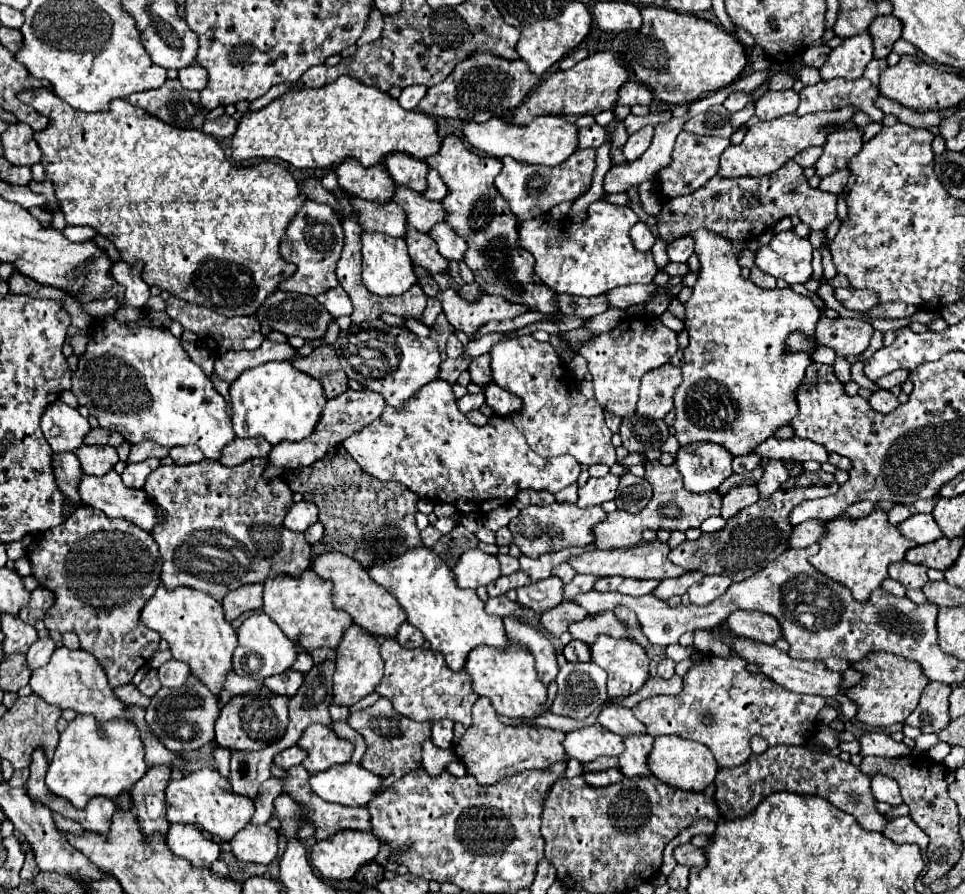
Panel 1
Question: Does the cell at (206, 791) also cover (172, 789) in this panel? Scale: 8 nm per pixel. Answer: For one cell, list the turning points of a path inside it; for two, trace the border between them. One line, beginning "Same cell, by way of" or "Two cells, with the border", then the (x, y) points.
Same cell, by way of (175, 786)

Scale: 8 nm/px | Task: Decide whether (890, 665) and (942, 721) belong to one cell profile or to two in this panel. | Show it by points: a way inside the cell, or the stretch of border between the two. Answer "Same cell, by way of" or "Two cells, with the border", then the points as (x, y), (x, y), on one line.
Two cells, with the border (905, 723), (906, 718), (918, 706), (924, 688), (931, 681)

